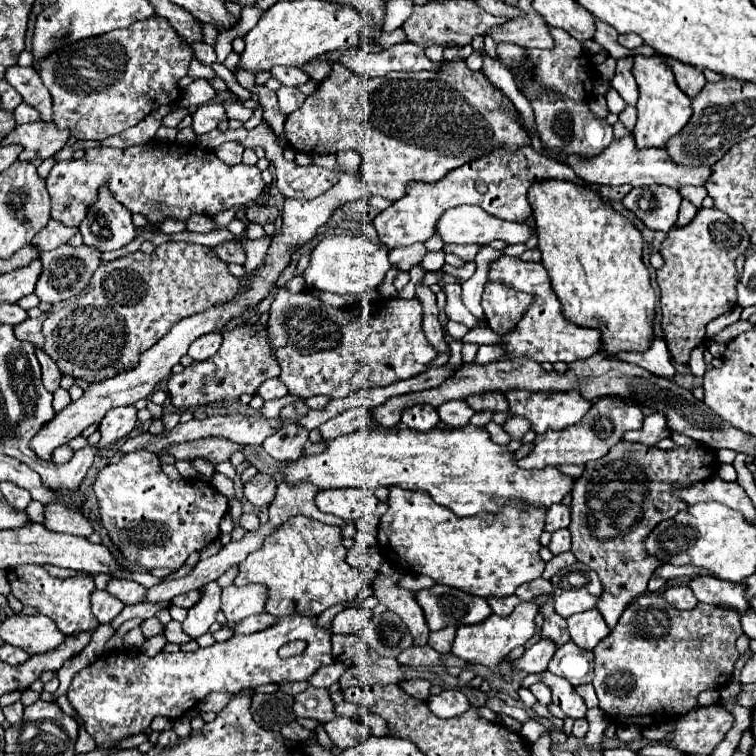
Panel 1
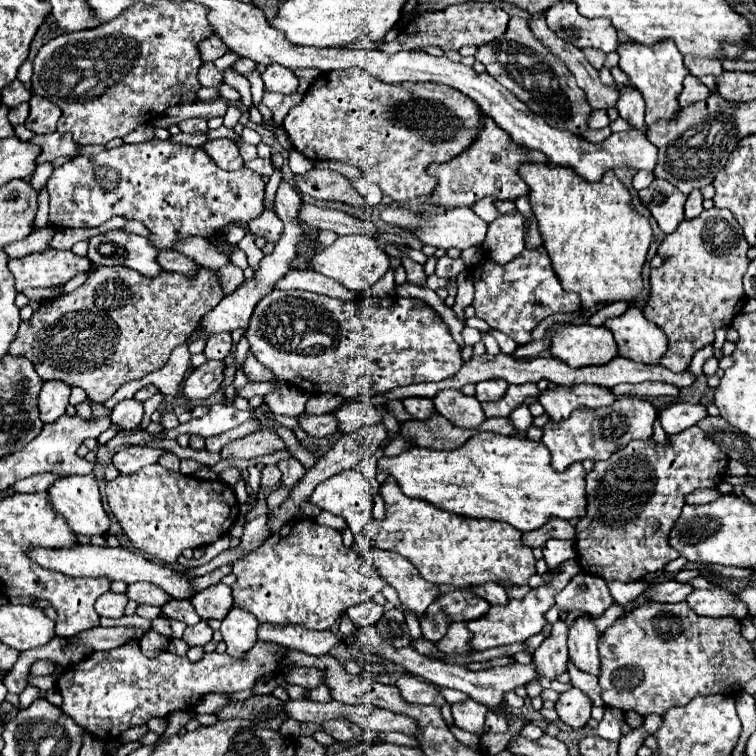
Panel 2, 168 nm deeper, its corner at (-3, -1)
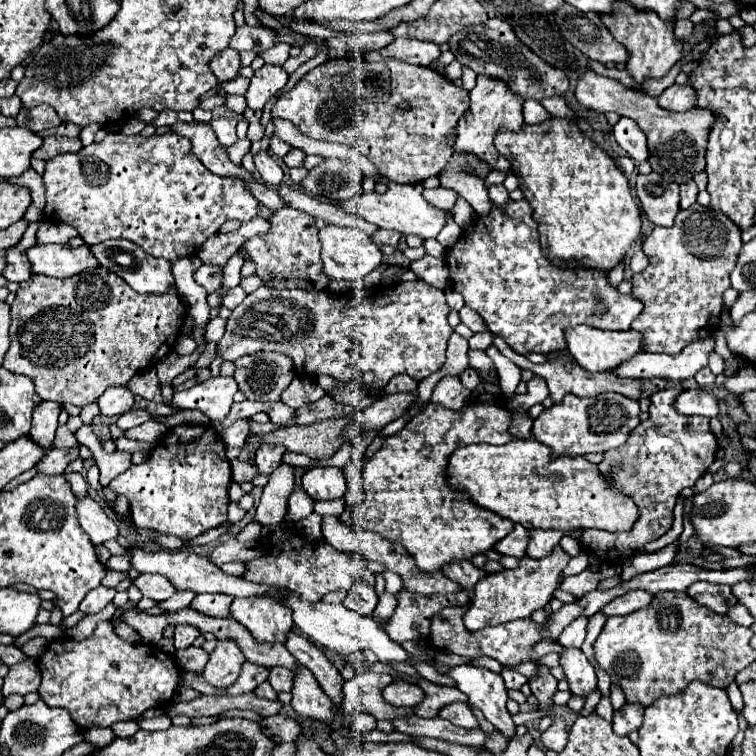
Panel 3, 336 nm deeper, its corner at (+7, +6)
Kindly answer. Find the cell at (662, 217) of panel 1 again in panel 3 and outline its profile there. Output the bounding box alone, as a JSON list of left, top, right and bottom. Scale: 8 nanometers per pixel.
[636,171,680,227]

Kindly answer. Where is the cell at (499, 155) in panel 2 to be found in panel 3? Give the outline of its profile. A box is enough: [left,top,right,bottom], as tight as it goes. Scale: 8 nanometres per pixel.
[454,75,524,171]

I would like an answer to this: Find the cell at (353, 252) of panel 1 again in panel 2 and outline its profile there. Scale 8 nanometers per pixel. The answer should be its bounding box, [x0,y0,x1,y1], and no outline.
[312,234,390,292]

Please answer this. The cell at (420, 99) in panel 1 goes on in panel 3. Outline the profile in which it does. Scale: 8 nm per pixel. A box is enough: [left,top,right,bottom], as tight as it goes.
[272,57,470,183]

